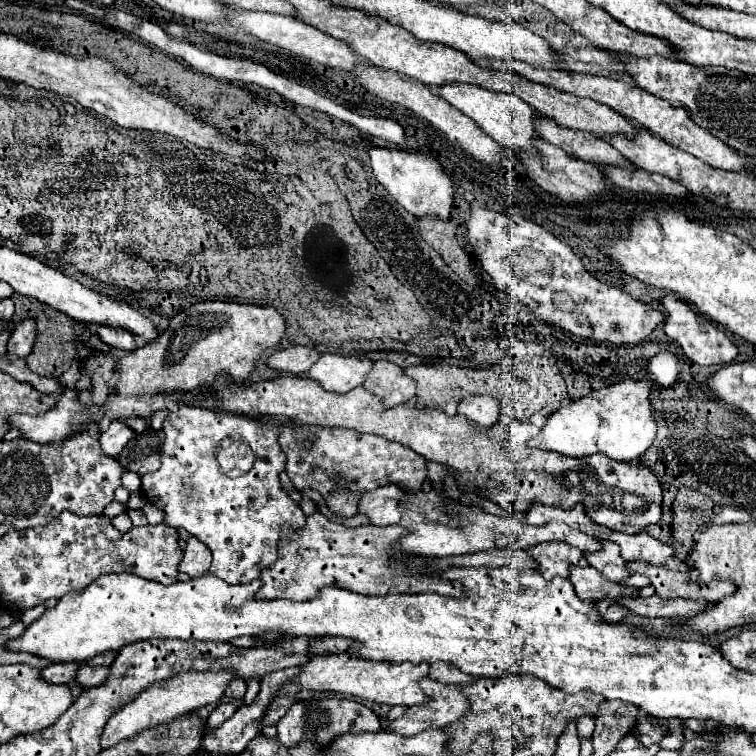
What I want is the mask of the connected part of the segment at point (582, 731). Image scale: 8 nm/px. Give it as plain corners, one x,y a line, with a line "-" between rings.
592,715
580,717
580,721
578,721
578,737
580,739
590,739
592,731
594,731
594,719
592,719

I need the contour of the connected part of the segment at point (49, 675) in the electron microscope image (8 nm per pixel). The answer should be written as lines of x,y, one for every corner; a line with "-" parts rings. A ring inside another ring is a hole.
56,663
56,665
50,665
50,667
42,669
40,677
46,683
70,683
72,673
76,673
78,667
80,667
80,663

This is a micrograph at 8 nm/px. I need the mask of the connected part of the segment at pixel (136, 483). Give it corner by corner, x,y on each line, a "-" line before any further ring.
124,473
122,475
122,487
126,487
130,493
140,491
140,475
136,475
136,473

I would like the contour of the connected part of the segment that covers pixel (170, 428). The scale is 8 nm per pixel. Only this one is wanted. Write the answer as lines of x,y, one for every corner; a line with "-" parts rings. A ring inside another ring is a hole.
182,403
182,405
178,405
178,409
174,409
174,411
166,417
162,431
164,431
164,435
166,435
164,447
162,447
162,457
160,457
162,465
160,465
158,471
148,473
148,475
142,477
142,491
144,491
146,499
148,499
152,505
156,505
158,509
162,509
162,511
166,513
166,517
164,517
164,519
166,519
166,525
170,525
170,527
178,525
178,527
186,529
190,535
198,537
198,539
212,551
212,557
214,557
214,559
212,559
210,571
212,571
216,577
220,577
220,579
224,579
226,583
232,583
232,585
236,585
236,583
250,583
250,581
258,579
260,573
262,573
262,569
266,569
268,565
274,565
274,561
278,559
278,545
280,545
280,539
282,539
282,529
288,527
288,533
294,535
298,529
302,529
302,527
306,525
306,517
304,517
302,509
288,497
288,493
282,489
282,485
280,485
280,481
278,481
278,475
284,471
284,465
286,465
286,457
284,457
284,453
282,453
282,449
280,449
280,445
278,445
280,429
272,429
272,427
268,427
268,425
264,425
264,423
252,419
252,417
246,417
246,415
222,413
222,411
212,411
212,409
192,407
192,405
188,407
188,405

